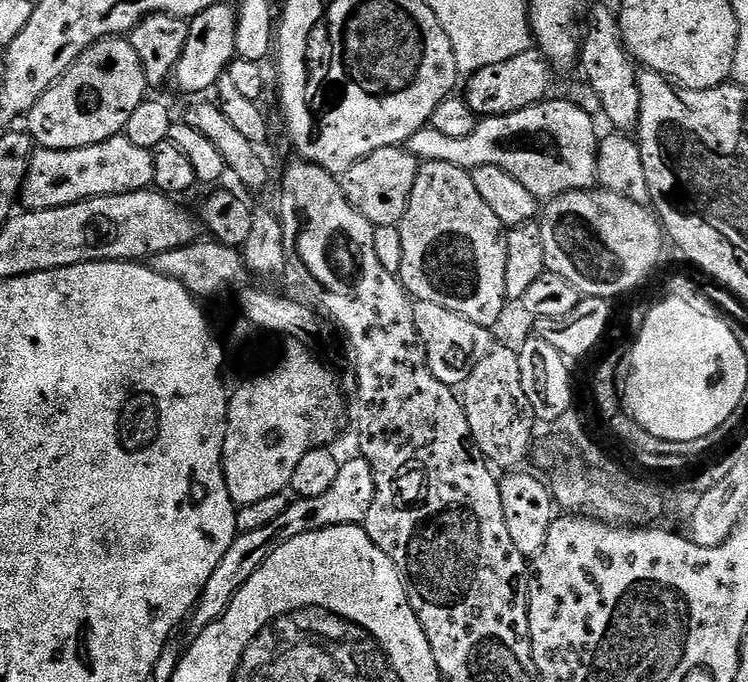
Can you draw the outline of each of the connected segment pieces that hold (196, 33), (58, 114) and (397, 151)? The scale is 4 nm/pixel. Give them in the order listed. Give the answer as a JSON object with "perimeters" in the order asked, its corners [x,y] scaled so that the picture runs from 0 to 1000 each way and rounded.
{"perimeters":[[[[305,3],[291,9],[281,9],[281,15],[270,15],[270,21],[255,25],[251,37],[249,67],[243,73],[243,85],[233,107],[233,123],[246,135],[273,135],[277,129],[287,130],[294,113],[301,110],[305,95],[317,87],[316,79],[316,31],[318,18]]],[[[146,53],[122,65],[83,116],[37,163],[35,192],[52,216],[99,220],[126,214],[164,195],[174,167],[199,139],[201,125],[175,57]]],[[[544,216],[512,217],[500,226],[485,229],[457,260],[460,289],[501,333],[533,330],[543,314],[548,284],[553,279],[553,264],[561,240],[545,223]]]]}

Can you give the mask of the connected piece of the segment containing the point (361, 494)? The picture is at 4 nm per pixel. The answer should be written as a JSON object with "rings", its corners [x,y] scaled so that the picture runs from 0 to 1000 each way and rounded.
{"rings":[[[483,667],[460,674],[452,689],[452,696],[440,718],[428,727],[394,732],[386,738],[381,752],[349,777],[320,782],[297,824],[281,845],[279,853],[273,861],[262,886],[253,902],[249,922],[253,931],[261,933],[269,928],[278,916],[297,903],[306,891],[313,871],[344,839],[346,830],[366,804],[373,804],[390,789],[402,787],[412,780],[422,780],[430,774],[444,774],[448,770],[483,770],[489,754],[495,751],[495,740],[500,730],[500,695],[499,686]]]}

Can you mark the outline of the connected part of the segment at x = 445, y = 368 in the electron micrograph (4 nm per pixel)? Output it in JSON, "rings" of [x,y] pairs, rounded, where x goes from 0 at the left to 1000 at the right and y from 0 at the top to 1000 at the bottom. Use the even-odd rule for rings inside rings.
{"rings":[[[560,441],[556,446],[556,474],[561,477],[561,497],[570,501],[575,543],[580,543],[580,554],[606,572],[614,570],[634,548],[634,537],[650,525],[660,509],[659,482],[639,478],[639,472],[628,472],[628,466],[618,466],[618,460],[607,460],[607,455],[596,455],[596,449],[586,449],[586,443]]]}

